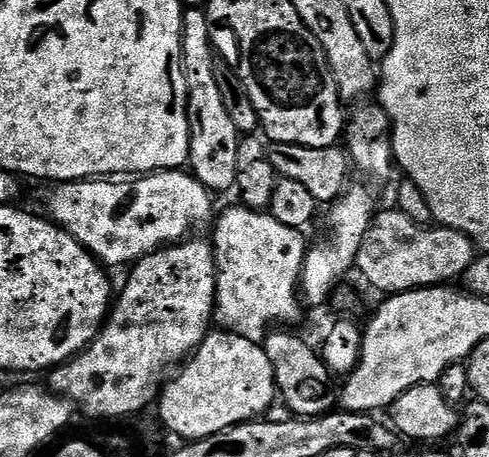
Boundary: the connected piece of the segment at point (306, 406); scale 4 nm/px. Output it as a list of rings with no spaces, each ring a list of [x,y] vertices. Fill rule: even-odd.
[[[273,331],[266,336],[263,348],[271,367],[275,371],[277,392],[280,400],[285,400],[288,411],[295,417],[321,417],[324,413],[334,412],[339,405],[339,393],[333,389],[334,374],[329,372],[320,352],[313,349],[293,331]]]

